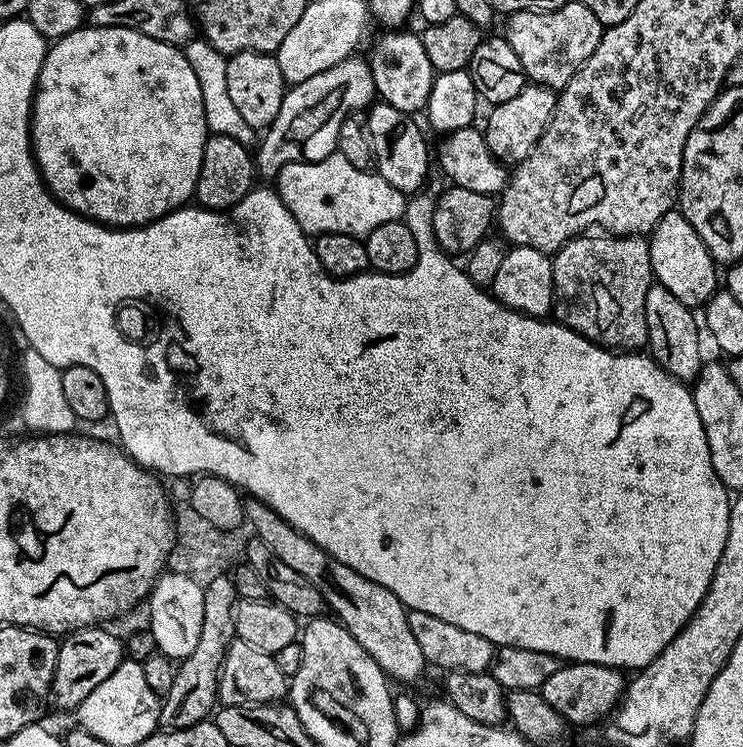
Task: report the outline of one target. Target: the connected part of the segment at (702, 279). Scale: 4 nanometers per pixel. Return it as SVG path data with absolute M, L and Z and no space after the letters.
M679 210L667 212L647 237L650 250L650 266L655 283L661 284L678 302L682 302L693 310L703 309L717 291L716 271L718 265L712 259L710 250L702 242L698 230L690 226L690 222Z

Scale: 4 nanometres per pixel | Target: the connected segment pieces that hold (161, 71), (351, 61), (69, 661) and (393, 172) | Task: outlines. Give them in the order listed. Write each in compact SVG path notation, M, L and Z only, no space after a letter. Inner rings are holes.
M81 26L70 34L57 39L44 53L44 61L36 79L36 90L32 97L32 155L40 168L40 176L48 191L72 212L96 220L109 228L138 228L166 214L185 207L196 195L196 183L202 166L202 154L209 138L206 126L206 110L202 110L202 86L194 75L190 62L186 62L183 51L175 44L158 42L158 38L146 38L138 30L125 28L93 28Z
M349 58L338 62L338 66L330 66L330 70L322 70L322 74L314 74L314 78L306 78L306 82L291 85L282 98L282 106L278 109L278 118L274 118L272 127L263 133L264 141L260 144L260 153L254 156L258 172L268 178L276 177L284 164L293 160L308 160L333 155L338 148L338 130L342 130L342 122L352 112L367 109L364 103L364 65L369 61L364 58Z
M93 626L91 628L78 628L69 631L59 641L58 662L52 679L51 703L60 708L75 710L87 696L102 686L114 670L126 659L126 644L123 639L119 640L112 632L107 632L107 627Z
M376 102L367 109L366 127L370 146L372 147L372 159L374 171L386 178L394 190L405 194L418 193L430 177L428 171L428 140L424 137L422 129L416 125L415 115L398 110L397 107L385 102Z

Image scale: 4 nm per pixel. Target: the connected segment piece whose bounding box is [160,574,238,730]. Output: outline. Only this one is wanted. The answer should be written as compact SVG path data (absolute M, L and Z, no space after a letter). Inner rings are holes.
M222 575L204 585L202 635L198 638L198 646L194 646L194 654L190 654L185 660L176 664L174 682L170 685L170 690L162 697L161 729L171 730L194 726L213 715L220 694L220 671L224 665L228 647L236 639L237 603L236 581L231 575Z

